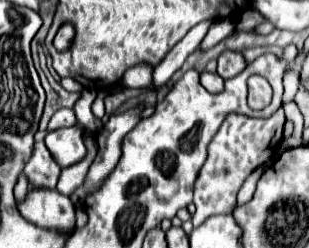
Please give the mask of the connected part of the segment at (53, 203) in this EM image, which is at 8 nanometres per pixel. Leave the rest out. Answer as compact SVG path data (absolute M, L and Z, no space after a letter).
M30 187L16 207L34 225L56 231L70 231L74 227L74 205L70 197L60 195L56 189Z

